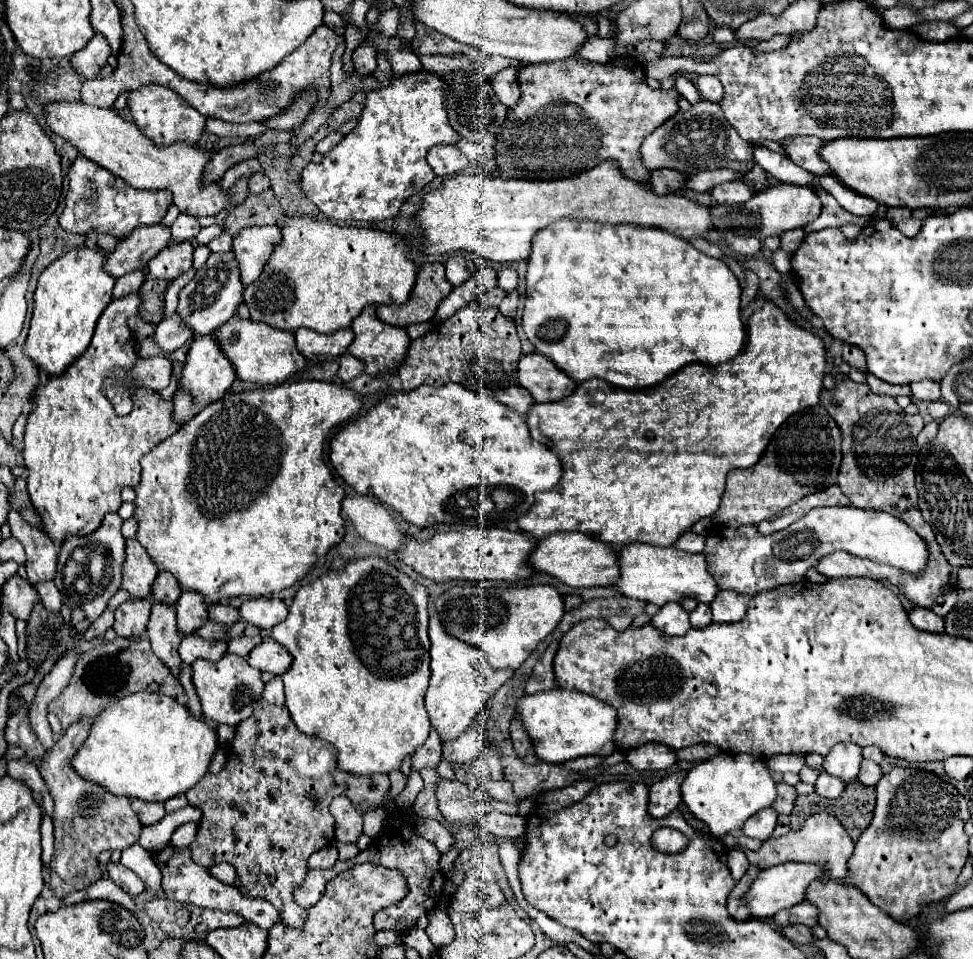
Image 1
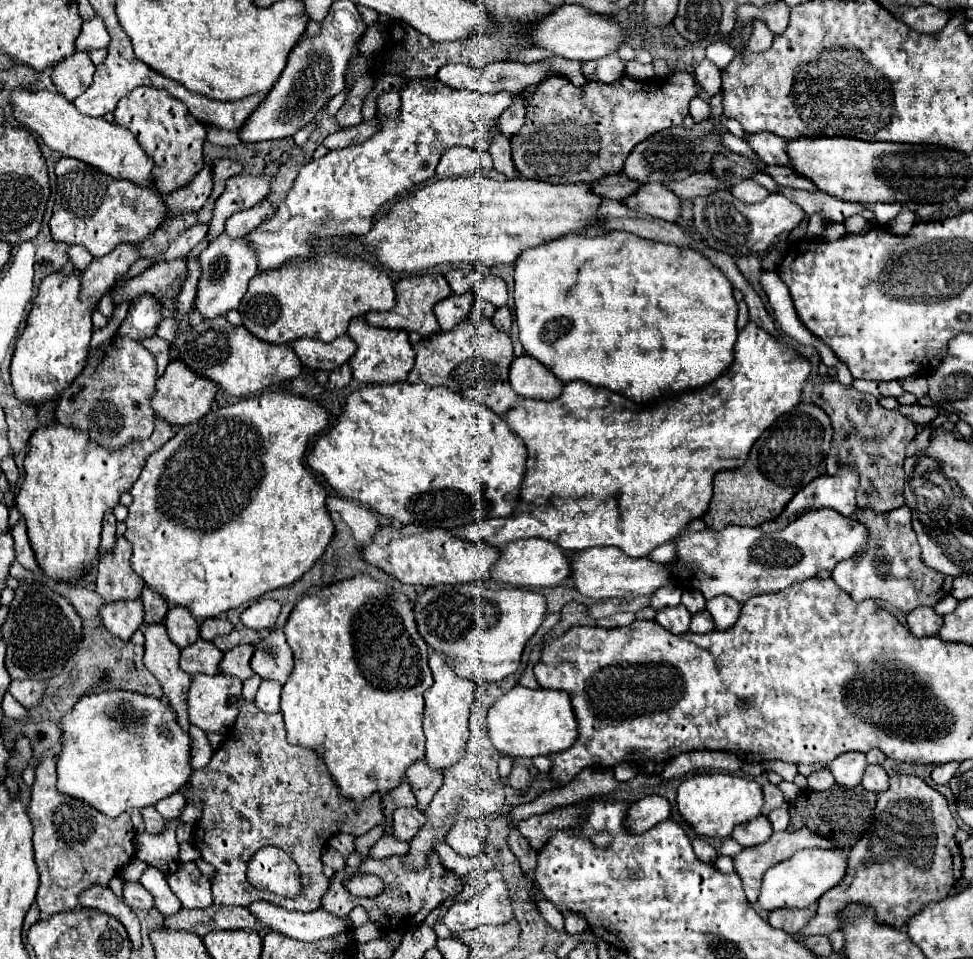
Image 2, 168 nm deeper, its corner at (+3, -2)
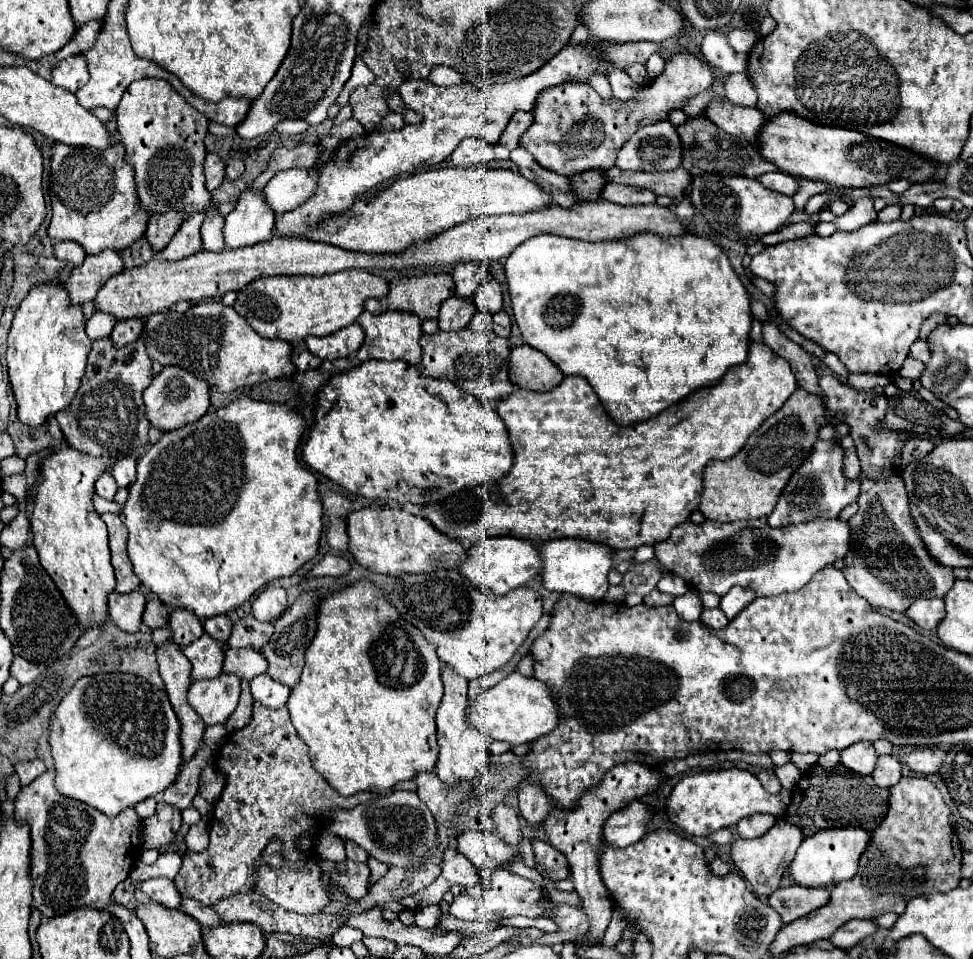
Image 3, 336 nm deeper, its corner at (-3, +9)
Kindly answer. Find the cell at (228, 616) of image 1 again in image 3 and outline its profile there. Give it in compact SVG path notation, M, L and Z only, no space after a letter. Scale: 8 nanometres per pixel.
M228 615L210 617L204 621L204 629L208 635L212 635L214 639L220 639L226 645L226 639L230 637L230 631L232 631L232 621L228 619Z

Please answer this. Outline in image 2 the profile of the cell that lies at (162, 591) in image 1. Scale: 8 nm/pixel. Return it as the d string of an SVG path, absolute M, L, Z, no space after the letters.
M144 588L140 600L144 604L144 622L146 624L164 622L166 612L168 612L168 604L166 604L166 600L162 600L162 596L156 596L156 592L152 592L150 588Z

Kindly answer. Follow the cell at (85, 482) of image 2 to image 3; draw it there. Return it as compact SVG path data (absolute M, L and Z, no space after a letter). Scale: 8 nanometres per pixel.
M66 445L42 461L40 481L32 487L32 545L82 627L102 625L106 619L106 597L116 585L110 565L108 531L92 501L96 479L108 473L114 461L114 457L92 457Z

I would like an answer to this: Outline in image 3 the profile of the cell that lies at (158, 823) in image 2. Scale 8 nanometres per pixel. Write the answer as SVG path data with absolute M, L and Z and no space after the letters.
M158 803L156 813L150 819L142 821L142 841L146 849L158 849L172 843L178 827L182 825L180 809L168 803Z

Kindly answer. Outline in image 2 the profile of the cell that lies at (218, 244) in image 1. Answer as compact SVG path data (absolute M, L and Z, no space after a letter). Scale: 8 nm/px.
M262 200L260 204L256 204L250 210L242 210L242 212L232 214L226 220L226 234L232 238L246 236L254 228L258 228L258 224L262 224L266 218L270 218L274 212L276 212L276 208L268 200Z

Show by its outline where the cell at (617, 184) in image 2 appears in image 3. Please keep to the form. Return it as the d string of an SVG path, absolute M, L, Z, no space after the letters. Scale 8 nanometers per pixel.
M600 169L578 173L570 181L572 181L572 185L576 185L576 193L580 193L580 197L588 197L590 201L596 201L602 195L604 185L608 183L604 171L600 171Z

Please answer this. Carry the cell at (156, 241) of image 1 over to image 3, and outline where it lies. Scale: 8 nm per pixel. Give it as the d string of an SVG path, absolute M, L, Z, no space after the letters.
M106 249L98 255L88 255L82 265L74 267L64 287L68 289L74 305L92 301L98 289L108 281L108 277L120 273L122 269L124 269L124 261L120 257L120 251Z

